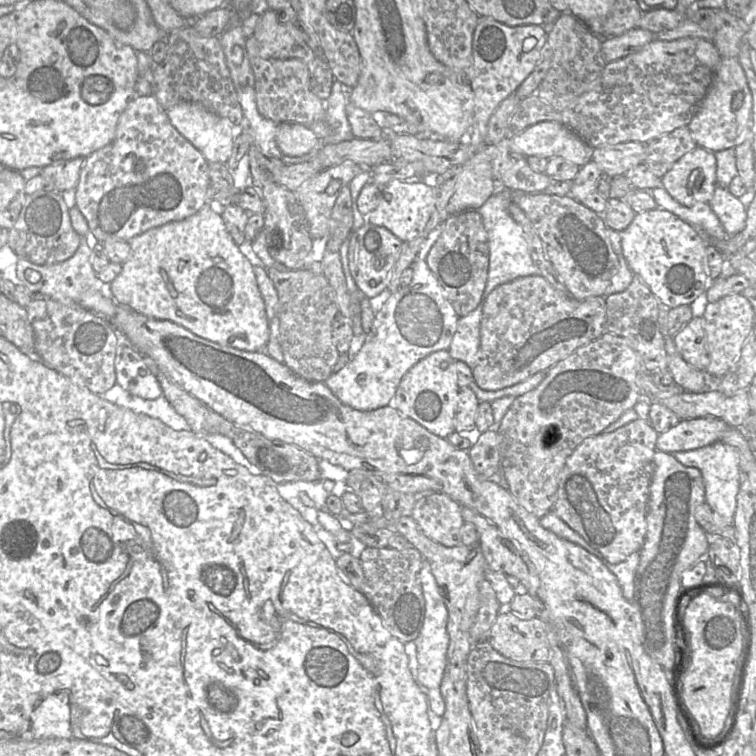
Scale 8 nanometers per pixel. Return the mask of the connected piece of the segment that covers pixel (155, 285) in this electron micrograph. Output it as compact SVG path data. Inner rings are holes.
M207 202L197 213L180 221L173 221L162 226L151 228L146 232L130 239L131 251L128 259L122 264L120 274L107 286L109 296L118 304L129 307L134 311L159 320L169 320L190 330L195 335L244 351L264 351L270 336L269 319L266 315L264 300L261 296L252 264L240 251L239 246L226 229L221 214L214 212Z

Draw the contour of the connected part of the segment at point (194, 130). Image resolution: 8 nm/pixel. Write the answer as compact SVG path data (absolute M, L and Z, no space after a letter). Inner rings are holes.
M182 102L166 111L171 124L209 163L226 164L234 145L234 125L196 102Z

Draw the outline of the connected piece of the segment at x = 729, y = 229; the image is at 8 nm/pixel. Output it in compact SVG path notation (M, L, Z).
M717 186L709 205L720 220L727 236L744 229L747 210L741 200L732 195L728 189Z

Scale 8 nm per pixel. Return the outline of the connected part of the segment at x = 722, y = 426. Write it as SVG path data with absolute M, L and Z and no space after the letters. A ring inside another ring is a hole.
M715 417L680 420L676 426L658 435L656 449L667 453L698 449L719 441L721 439L722 432L728 427L731 426L728 426L724 421Z

